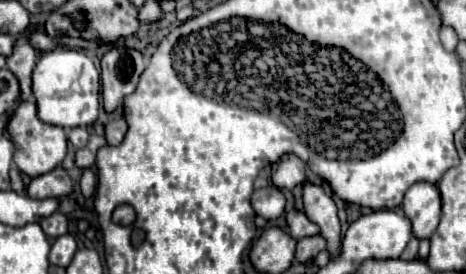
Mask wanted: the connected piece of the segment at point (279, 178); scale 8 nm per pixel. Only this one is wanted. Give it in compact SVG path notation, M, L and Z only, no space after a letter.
M286 154L274 164L272 184L280 190L284 190L284 188L292 190L296 184L304 184L304 180L306 180L304 170L306 170L306 164L298 156Z

